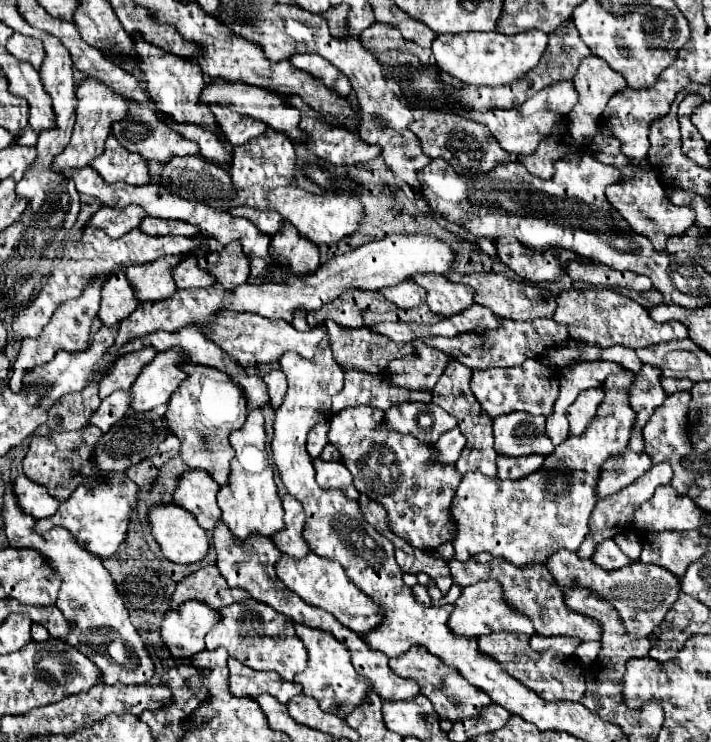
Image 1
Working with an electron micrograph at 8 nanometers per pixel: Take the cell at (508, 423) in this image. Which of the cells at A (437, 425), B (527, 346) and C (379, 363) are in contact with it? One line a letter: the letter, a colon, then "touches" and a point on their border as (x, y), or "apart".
A: apart
B: apart
C: apart

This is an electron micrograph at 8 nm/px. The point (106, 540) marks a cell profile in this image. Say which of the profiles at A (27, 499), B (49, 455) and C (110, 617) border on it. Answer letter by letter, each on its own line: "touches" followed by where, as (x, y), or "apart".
A: touches (50, 515)
B: touches (79, 485)
C: touches (71, 535)

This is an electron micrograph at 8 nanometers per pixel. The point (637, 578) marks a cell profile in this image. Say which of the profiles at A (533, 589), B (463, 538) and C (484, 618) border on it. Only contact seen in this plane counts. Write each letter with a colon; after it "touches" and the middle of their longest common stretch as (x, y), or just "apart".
A: touches (554, 578)
B: touches (557, 552)
C: apart

